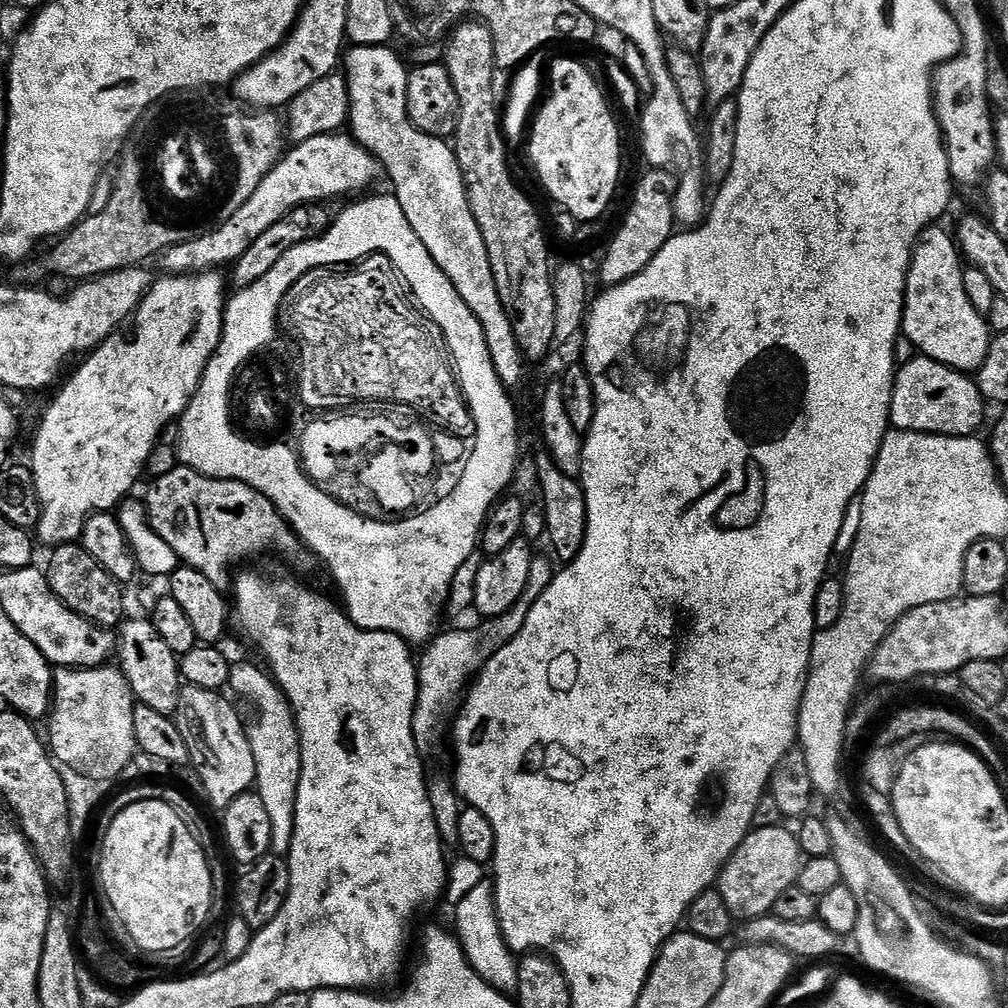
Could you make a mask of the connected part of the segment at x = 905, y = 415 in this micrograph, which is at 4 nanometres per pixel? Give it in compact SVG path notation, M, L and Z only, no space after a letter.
M917 355L915 360L899 365L892 387L893 429L902 432L929 432L935 436L976 436L984 420L986 401L971 375L954 370L942 362L934 362L928 356Z

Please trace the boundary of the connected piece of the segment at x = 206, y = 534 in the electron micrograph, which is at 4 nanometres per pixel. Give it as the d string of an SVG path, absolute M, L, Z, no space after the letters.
M178 466L151 483L146 499L149 525L174 550L180 562L206 574L221 590L227 589L227 584L229 587L228 568L234 567L236 560L248 560L271 548L281 552L300 572L318 568L316 557L286 523L283 514L258 490L237 480L203 476L187 466Z

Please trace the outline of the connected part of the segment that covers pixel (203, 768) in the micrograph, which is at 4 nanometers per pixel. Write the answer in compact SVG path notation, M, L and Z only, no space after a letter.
M189 684L181 687L175 722L186 738L191 767L196 767L200 784L208 800L217 810L223 810L244 792L253 791L256 783L254 750L250 750L245 721L240 721L236 708L220 692L202 690Z

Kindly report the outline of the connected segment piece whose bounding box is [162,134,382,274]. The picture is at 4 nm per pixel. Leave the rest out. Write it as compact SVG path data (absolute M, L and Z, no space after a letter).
M333 134L330 136L315 136L314 138L310 138L306 142L302 142L301 144L289 147L287 151L285 151L284 155L280 157L279 160L276 161L275 166L270 170L270 174L266 174L266 178L262 178L262 182L258 186L258 190L254 190L250 194L250 202L246 202L246 206L242 206L235 214L234 218L230 218L229 220L223 221L219 226L221 228L216 228L213 232L208 232L205 234L197 235L196 239L191 240L190 242L182 242L181 244L175 244L172 248L168 249L167 252L163 253L162 261L164 260L164 272L168 274L195 274L198 272L207 272L209 270L219 269L220 264L225 264L225 266L231 266L236 263L238 257L242 254L246 254L246 249L249 248L250 242L254 242L262 233L269 228L269 226L274 226L274 222L278 222L278 218L282 218L286 215L290 210L294 210L298 206L302 206L303 204L319 204L321 202L332 202L332 199L335 196L344 196L347 192L360 192L356 194L364 194L369 191L367 190L371 184L376 184L379 182L381 176L382 180L382 169L380 167L380 160L378 158L374 158L369 152L366 151L364 147L362 147L357 140L352 139L351 135L348 134Z

